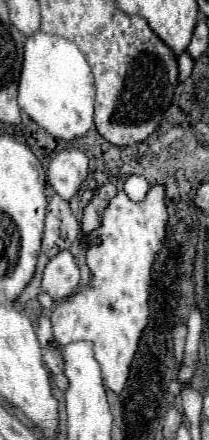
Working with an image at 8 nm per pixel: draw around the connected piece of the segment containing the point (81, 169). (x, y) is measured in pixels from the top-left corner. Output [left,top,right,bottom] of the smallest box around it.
[47,149,89,201]

